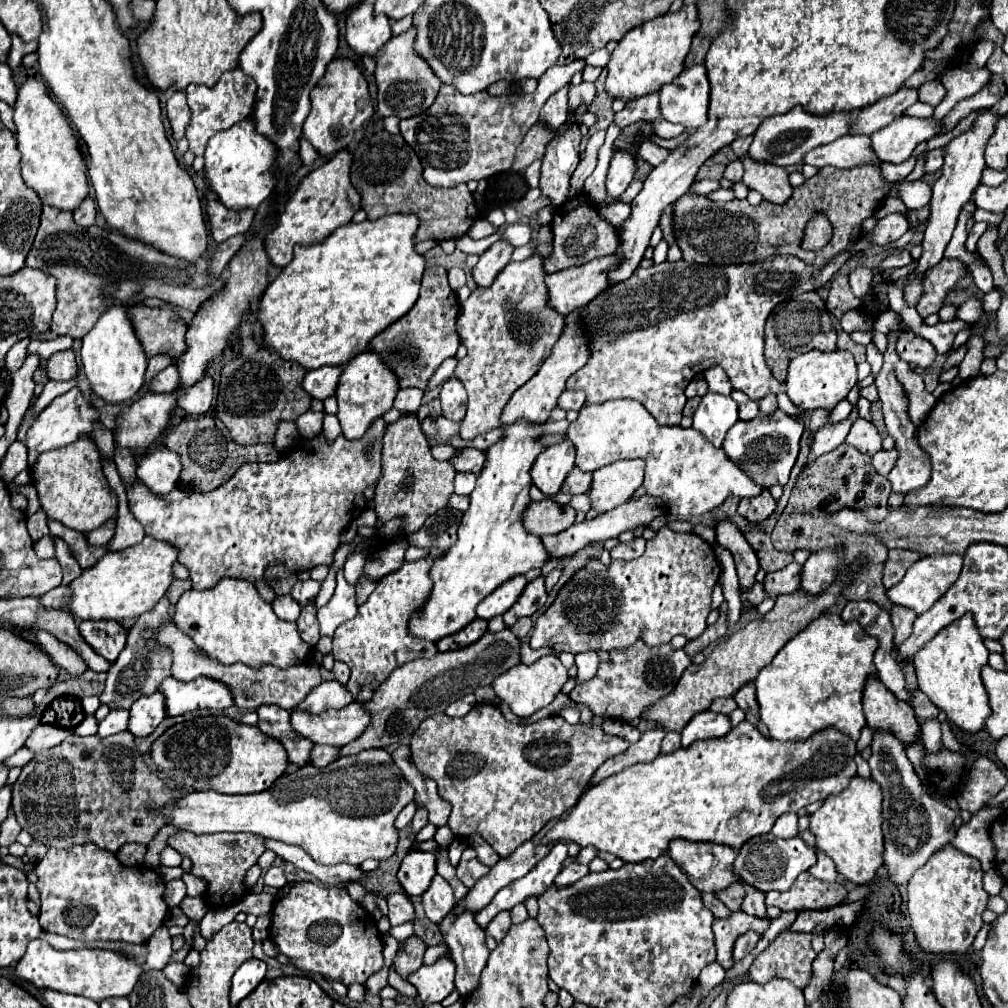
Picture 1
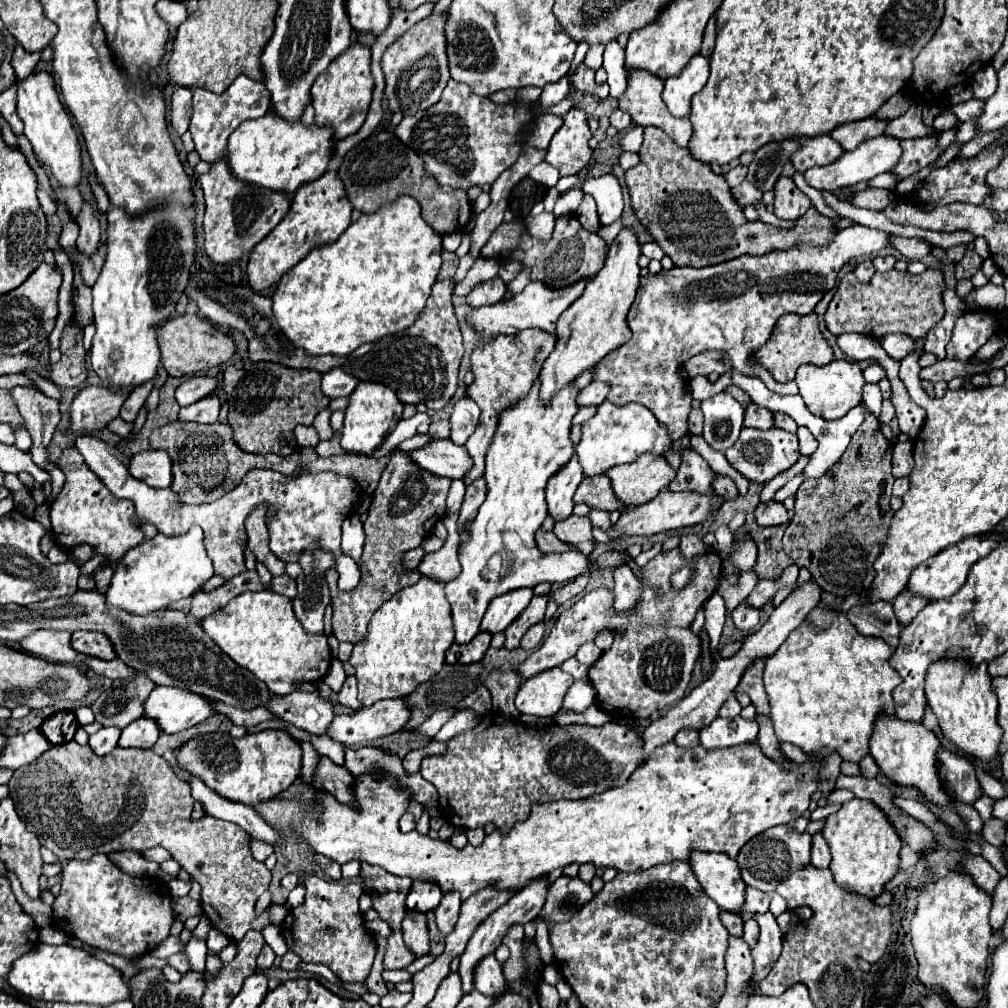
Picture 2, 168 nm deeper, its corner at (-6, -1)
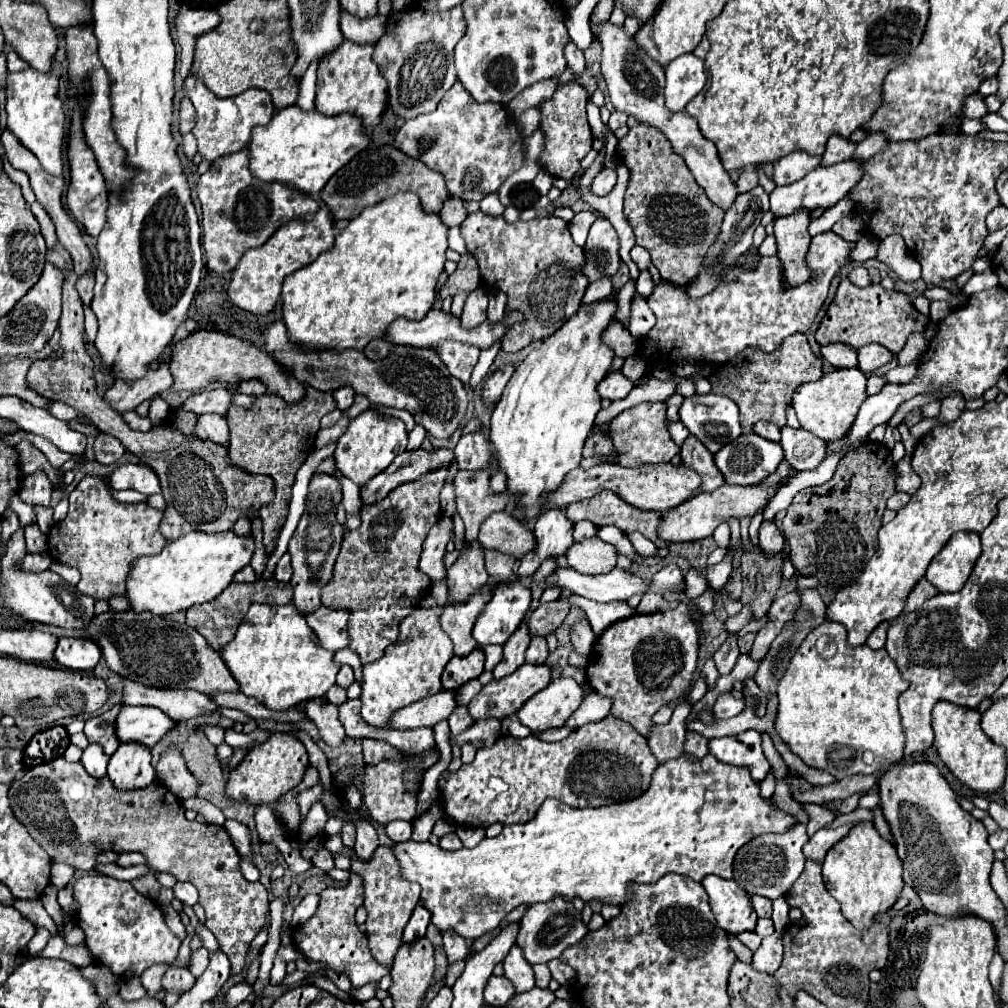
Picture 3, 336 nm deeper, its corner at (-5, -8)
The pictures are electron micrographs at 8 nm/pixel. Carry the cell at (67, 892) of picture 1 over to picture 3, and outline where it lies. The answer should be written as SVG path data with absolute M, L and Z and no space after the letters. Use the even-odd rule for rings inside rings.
M91 873L75 883L73 893L79 903L75 923L85 931L85 943L95 963L109 967L123 979L141 977L151 965L175 963L181 939L165 925L159 905L137 893L129 881Z

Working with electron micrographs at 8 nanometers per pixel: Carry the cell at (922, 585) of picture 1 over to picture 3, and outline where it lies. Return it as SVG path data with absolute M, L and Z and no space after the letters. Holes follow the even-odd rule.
M959 531L949 539L945 549L931 561L925 577L941 593L959 591L967 583L979 555L981 555L979 533Z

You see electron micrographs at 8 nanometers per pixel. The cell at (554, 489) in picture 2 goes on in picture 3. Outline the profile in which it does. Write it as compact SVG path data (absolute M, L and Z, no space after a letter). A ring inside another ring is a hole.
M551 509L541 513L535 521L533 535L535 547L519 561L519 567L515 569L515 575L521 579L531 577L545 559L561 559L567 553L567 549L575 543L573 523L569 523L563 509Z

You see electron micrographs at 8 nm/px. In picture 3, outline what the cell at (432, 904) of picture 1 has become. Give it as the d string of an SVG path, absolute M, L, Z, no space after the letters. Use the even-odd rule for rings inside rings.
M443 933L443 945L445 945L445 953L447 953L449 963L463 961L469 953L467 941L463 937L457 937L455 933Z

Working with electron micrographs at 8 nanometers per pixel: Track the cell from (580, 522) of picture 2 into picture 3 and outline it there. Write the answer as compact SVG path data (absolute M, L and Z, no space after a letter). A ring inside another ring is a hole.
M591 537L581 543L575 543L569 553L559 559L559 565L571 567L585 575L609 573L617 565L617 551L613 545L601 541L599 537Z

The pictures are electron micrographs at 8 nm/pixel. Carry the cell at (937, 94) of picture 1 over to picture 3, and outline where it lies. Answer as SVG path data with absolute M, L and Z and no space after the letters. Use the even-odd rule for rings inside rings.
M973 93L967 101L965 101L965 117L975 119L975 117L985 117L989 113L983 97L979 93Z

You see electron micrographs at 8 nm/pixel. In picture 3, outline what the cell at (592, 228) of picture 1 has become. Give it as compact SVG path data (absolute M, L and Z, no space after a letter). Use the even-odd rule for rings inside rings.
M475 211L467 215L461 227L469 251L477 257L487 291L503 291L507 295L505 311L523 313L521 323L507 327L507 333L501 339L503 351L515 353L535 341L547 339L577 313L589 281L581 277L581 261L585 259L583 249L573 243L565 221L551 215L507 223L503 217Z

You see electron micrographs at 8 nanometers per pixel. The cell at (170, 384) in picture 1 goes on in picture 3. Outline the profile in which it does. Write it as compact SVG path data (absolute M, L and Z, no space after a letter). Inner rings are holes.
M213 387L209 391L193 393L191 397L187 397L183 401L183 407L193 411L193 413L197 413L197 415L217 413L217 415L227 417L231 401L233 401L233 395L225 387Z

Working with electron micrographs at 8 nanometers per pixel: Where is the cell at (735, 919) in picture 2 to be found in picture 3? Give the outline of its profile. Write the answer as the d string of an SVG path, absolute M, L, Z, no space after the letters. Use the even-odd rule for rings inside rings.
M729 935L729 945L731 945L731 949L737 953L739 961L743 961L743 963L751 963L753 953L751 953L745 945L741 945L741 941L737 941L737 937L735 937L735 935Z

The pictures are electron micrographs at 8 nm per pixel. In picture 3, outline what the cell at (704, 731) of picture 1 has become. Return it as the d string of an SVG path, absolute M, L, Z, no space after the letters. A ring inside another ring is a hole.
M743 731L731 737L711 739L711 755L715 755L725 765L747 767L753 781L761 783L769 773L769 761L761 751L761 735L757 731Z

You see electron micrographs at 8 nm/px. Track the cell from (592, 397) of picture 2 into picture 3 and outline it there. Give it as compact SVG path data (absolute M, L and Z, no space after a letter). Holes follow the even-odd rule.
M611 371L599 385L599 395L603 399L623 399L629 395L629 391L633 389L633 383L621 373L621 371Z

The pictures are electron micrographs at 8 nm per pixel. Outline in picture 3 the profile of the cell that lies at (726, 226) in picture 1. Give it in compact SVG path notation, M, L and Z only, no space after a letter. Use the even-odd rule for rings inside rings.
M645 123L631 127L629 133L617 141L617 157L629 169L629 183L625 191L625 217L633 227L637 245L645 247L651 253L651 263L659 269L663 281L669 281L673 285L687 285L697 275L705 249L709 249L713 237L717 237L717 229L721 227L721 217L725 215L725 211L717 209L717 205L713 205L705 197L705 191L695 183L685 161L677 153L673 153L669 139L657 127Z

